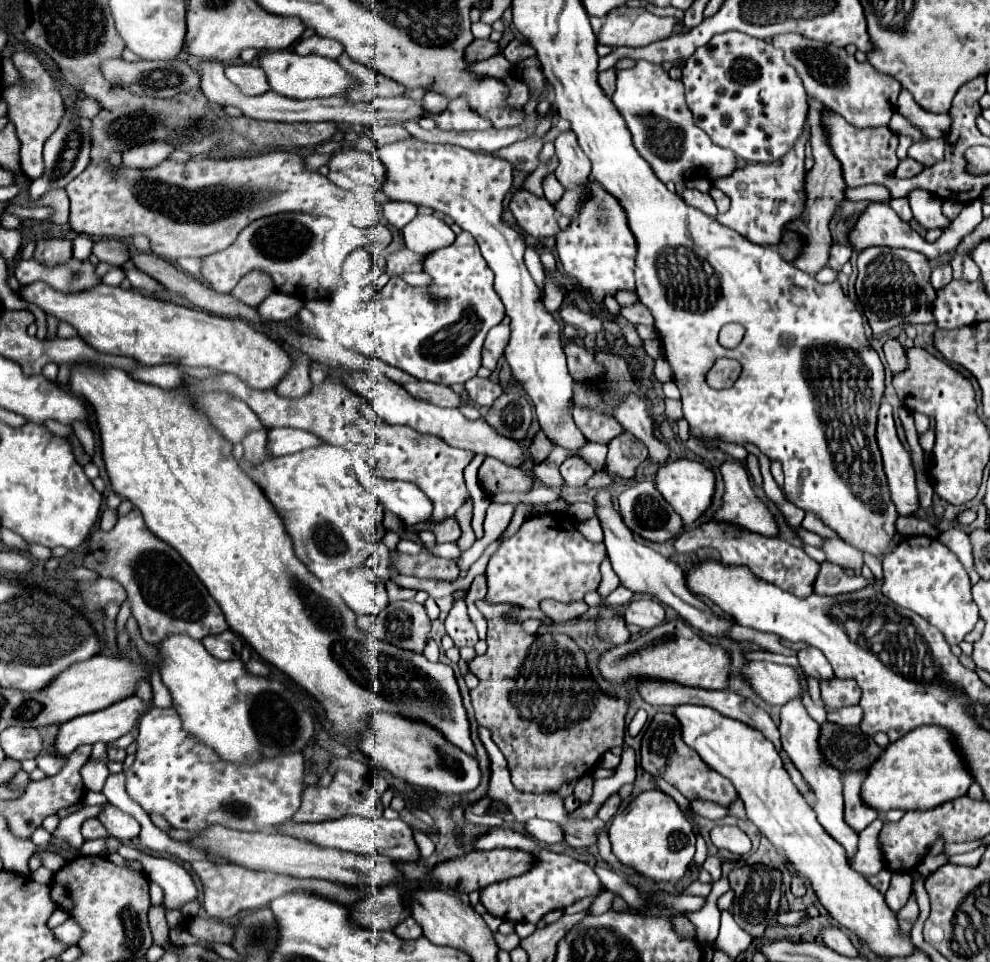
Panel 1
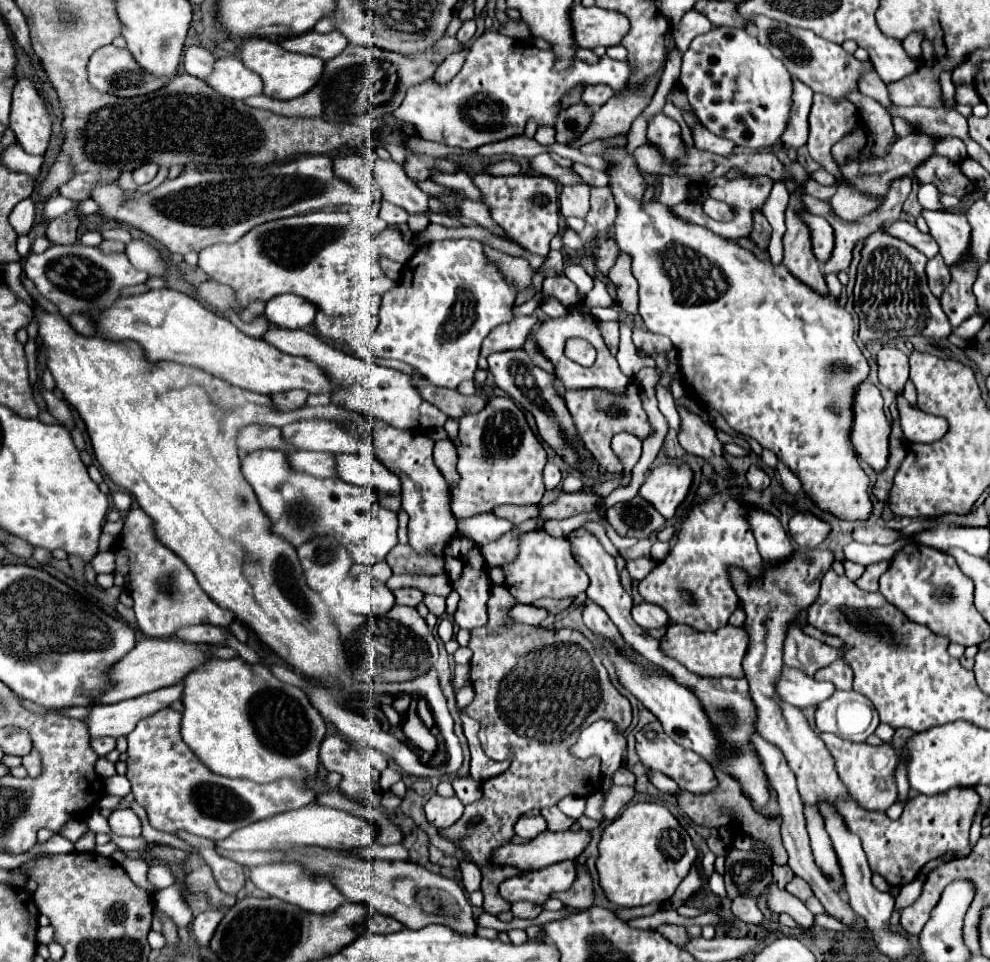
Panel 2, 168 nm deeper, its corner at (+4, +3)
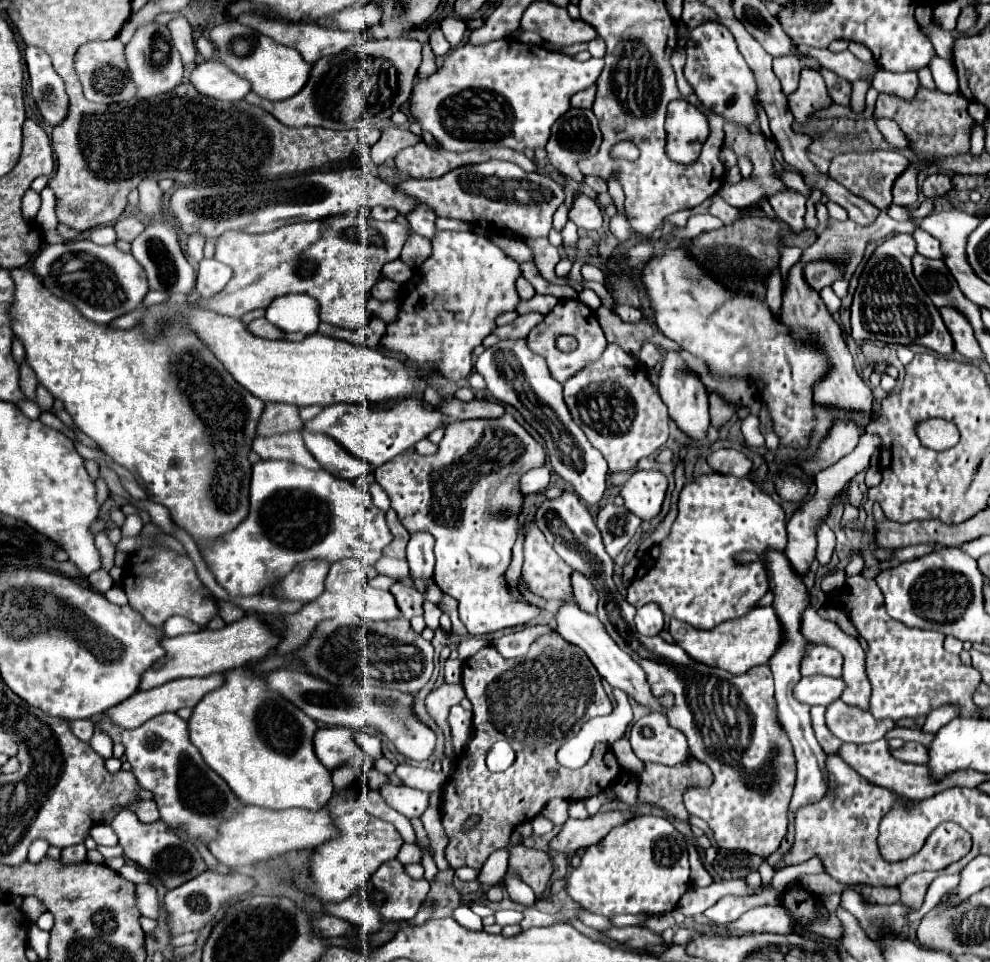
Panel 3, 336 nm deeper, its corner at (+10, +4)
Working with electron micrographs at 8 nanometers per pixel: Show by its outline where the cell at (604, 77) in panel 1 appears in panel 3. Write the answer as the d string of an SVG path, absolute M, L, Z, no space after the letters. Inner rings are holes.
M590 86L590 88L582 90L582 92L576 92L576 94L570 98L570 104L572 104L574 108L592 108L594 96L596 96L596 88Z

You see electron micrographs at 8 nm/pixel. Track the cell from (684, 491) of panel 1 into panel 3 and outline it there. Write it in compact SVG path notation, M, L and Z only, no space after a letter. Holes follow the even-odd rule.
M638 470L624 484L620 494L624 496L624 506L640 516L642 520L652 520L660 514L662 502L666 498L668 478L662 470Z

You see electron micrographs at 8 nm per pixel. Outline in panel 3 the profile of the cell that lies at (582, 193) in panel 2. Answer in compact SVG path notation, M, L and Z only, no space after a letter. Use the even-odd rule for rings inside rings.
M578 192L576 200L572 202L572 206L568 210L568 218L580 230L586 230L586 232L598 230L602 226L602 212L600 212L600 208L590 200L590 196L586 196L582 192Z

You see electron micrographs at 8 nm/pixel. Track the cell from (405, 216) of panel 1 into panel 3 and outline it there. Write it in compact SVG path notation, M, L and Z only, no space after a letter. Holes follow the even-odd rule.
M376 206L374 210L372 210L372 218L376 218L376 220L394 220L394 218L398 218L398 210L396 208L382 208L382 206Z

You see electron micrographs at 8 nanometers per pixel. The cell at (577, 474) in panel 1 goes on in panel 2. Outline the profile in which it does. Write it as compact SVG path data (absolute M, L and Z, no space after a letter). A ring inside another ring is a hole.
M548 461L548 465L544 467L542 475L544 475L544 485L546 485L546 491L558 489L558 485L560 485L560 481L562 481L562 473L560 473L560 469L558 469L554 463L550 463L550 461Z

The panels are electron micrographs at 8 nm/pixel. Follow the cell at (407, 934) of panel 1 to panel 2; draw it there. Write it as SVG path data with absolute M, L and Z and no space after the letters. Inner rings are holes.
M370 913L368 921L364 925L364 931L368 931L368 933L380 933L380 935L396 933L400 929L404 929L404 925L400 925L396 919L390 919L390 917L384 917L384 915L378 915L378 913Z

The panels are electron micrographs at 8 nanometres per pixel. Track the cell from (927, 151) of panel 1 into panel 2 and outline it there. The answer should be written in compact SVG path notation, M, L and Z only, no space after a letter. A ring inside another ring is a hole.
M932 155L920 169L916 171L916 179L920 183L932 183L938 187L940 193L964 197L974 189L974 183L966 179L960 167L942 155Z

